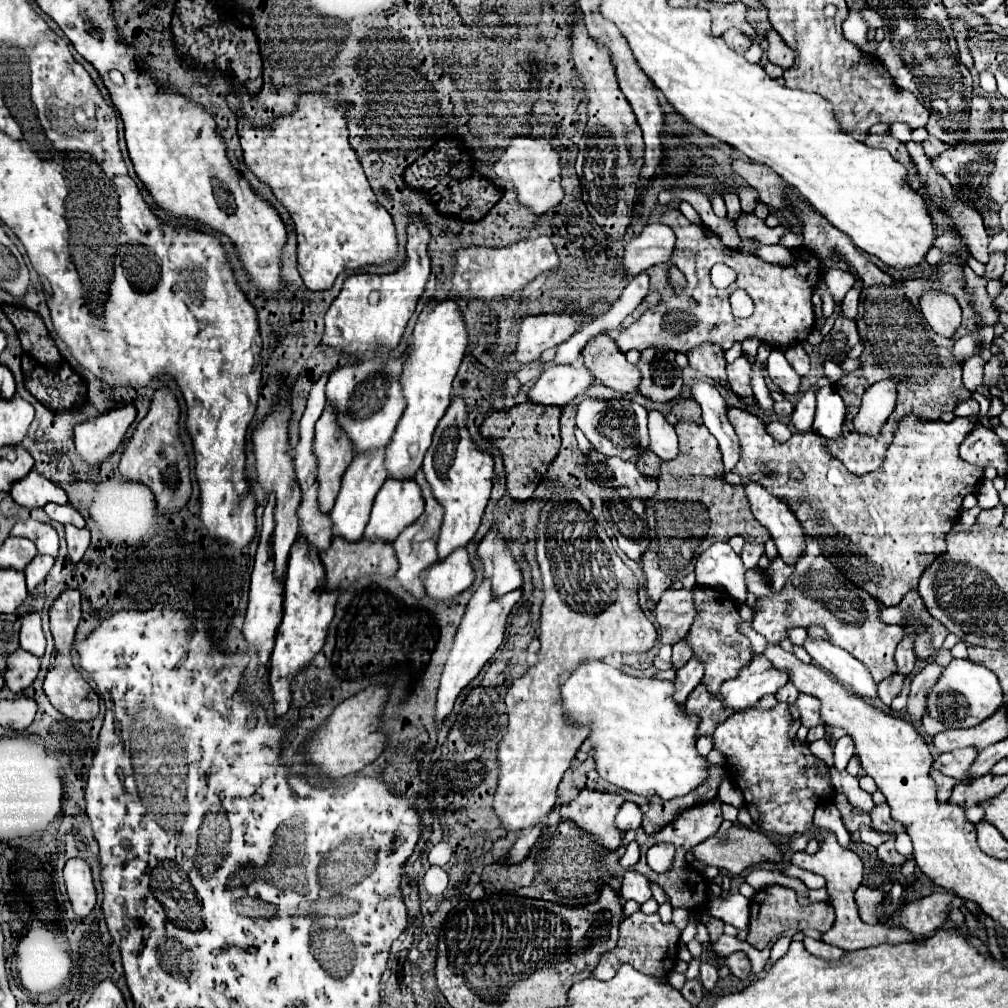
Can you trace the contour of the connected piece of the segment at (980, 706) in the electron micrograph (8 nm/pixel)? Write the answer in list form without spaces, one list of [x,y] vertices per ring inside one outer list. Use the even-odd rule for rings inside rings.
[[[954,658],[930,688],[926,702],[926,714],[940,720],[946,728],[970,728],[998,710],[998,706],[1002,704],[1002,690],[998,684],[998,676],[990,668],[972,660]]]

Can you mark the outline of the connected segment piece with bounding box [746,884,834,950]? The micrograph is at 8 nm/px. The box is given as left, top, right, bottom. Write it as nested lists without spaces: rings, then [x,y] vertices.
[[[772,884],[772,886],[766,886],[762,888],[760,892],[754,894],[754,898],[750,900],[752,908],[756,910],[756,916],[750,918],[750,924],[748,924],[748,938],[746,942],[758,950],[766,948],[768,942],[778,936],[780,932],[788,930],[788,928],[814,928],[814,930],[820,930],[820,932],[826,932],[832,922],[834,922],[834,914],[830,914],[830,906],[800,906],[796,902],[796,892],[792,888],[786,888],[786,886],[778,886],[778,884]]]

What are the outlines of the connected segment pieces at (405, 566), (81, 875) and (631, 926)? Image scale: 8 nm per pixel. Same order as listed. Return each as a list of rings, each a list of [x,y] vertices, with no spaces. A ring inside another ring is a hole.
[[[420,470],[416,476],[414,476],[416,484],[422,488],[422,496],[424,496],[424,502],[426,502],[426,510],[422,512],[422,516],[412,524],[408,526],[394,542],[394,550],[396,550],[396,556],[398,556],[398,572],[396,572],[396,580],[402,584],[402,588],[406,588],[406,592],[410,592],[412,596],[418,596],[418,600],[424,596],[424,588],[422,588],[422,582],[420,582],[420,572],[424,568],[430,568],[436,560],[438,560],[438,554],[436,554],[436,540],[438,540],[438,532],[440,532],[440,524],[442,524],[442,506],[434,500],[434,496],[430,494],[430,486],[424,478],[424,472]]]
[[[82,858],[66,860],[64,880],[66,880],[68,898],[72,902],[76,916],[80,918],[88,916],[90,910],[96,906],[96,888],[94,888],[90,864]]]
[[[638,910],[632,916],[624,918],[624,922],[620,924],[620,938],[618,938],[616,950],[608,952],[600,958],[598,966],[592,972],[592,978],[610,980],[618,972],[620,964],[624,964],[624,962],[630,962],[642,974],[666,978],[674,970],[678,942],[680,942],[680,930],[674,926],[674,922],[664,924],[658,914],[644,914],[642,910]]]

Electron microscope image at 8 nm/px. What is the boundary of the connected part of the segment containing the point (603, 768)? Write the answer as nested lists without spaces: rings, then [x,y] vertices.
[[[582,660],[562,686],[562,710],[570,724],[590,730],[596,772],[606,782],[642,796],[658,794],[662,800],[684,796],[706,780],[706,758],[696,752],[698,716],[690,716],[672,698],[674,684],[656,678],[634,678],[602,660]]]

